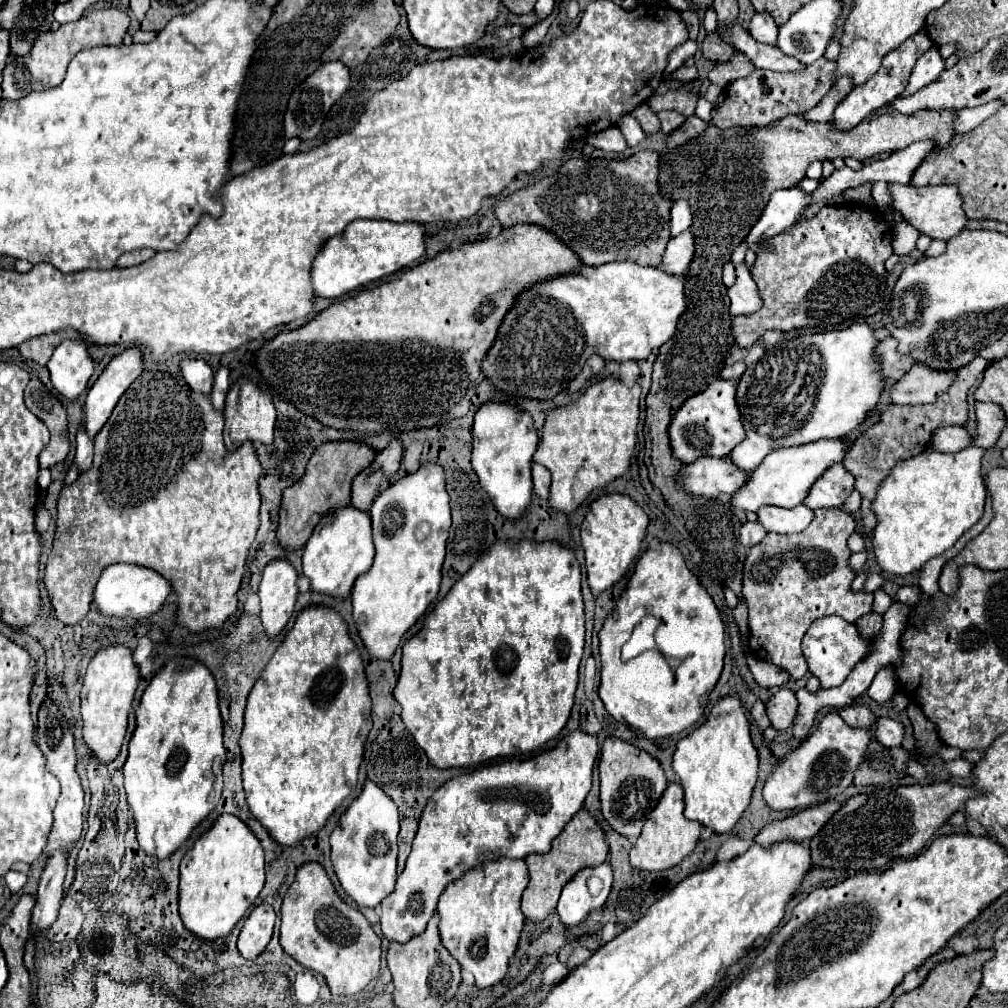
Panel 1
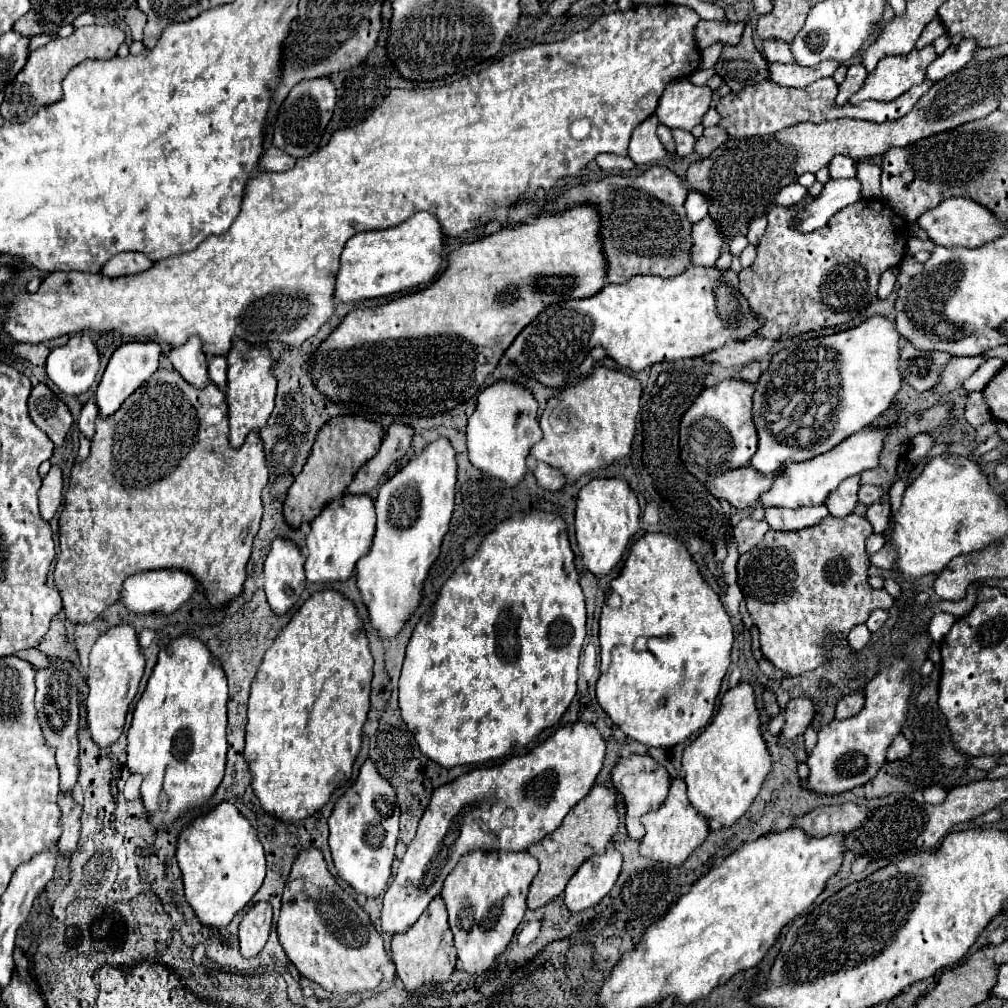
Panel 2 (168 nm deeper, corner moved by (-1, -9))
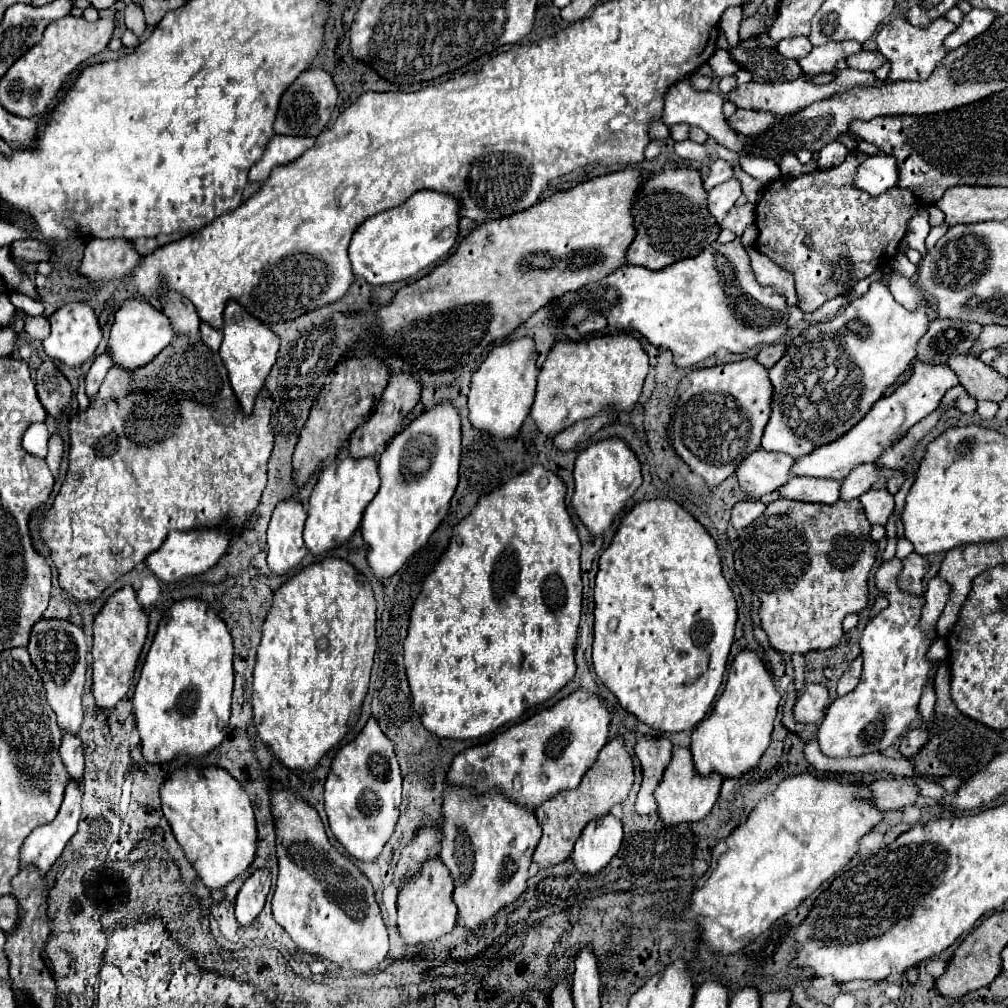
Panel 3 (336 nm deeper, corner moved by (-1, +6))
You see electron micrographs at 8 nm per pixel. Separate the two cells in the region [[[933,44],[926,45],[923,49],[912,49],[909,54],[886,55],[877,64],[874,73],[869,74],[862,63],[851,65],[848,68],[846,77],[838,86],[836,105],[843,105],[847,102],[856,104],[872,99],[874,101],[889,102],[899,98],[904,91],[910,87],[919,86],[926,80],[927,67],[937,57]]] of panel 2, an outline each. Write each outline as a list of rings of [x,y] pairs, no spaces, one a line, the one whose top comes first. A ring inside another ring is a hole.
[[[933,44],[926,45],[923,49],[912,49],[909,54],[886,55],[882,57],[877,64],[874,73],[868,76],[865,84],[849,99],[849,103],[856,104],[862,101],[872,99],[874,101],[889,102],[899,98],[904,91],[910,90],[910,87],[919,86],[926,80],[927,67],[937,57]]]
[[[862,63],[851,65],[848,68],[843,83],[838,86],[836,105],[847,103],[851,96],[858,93],[860,88],[863,87],[863,84],[865,84],[865,80],[868,79],[869,75],[870,74]]]

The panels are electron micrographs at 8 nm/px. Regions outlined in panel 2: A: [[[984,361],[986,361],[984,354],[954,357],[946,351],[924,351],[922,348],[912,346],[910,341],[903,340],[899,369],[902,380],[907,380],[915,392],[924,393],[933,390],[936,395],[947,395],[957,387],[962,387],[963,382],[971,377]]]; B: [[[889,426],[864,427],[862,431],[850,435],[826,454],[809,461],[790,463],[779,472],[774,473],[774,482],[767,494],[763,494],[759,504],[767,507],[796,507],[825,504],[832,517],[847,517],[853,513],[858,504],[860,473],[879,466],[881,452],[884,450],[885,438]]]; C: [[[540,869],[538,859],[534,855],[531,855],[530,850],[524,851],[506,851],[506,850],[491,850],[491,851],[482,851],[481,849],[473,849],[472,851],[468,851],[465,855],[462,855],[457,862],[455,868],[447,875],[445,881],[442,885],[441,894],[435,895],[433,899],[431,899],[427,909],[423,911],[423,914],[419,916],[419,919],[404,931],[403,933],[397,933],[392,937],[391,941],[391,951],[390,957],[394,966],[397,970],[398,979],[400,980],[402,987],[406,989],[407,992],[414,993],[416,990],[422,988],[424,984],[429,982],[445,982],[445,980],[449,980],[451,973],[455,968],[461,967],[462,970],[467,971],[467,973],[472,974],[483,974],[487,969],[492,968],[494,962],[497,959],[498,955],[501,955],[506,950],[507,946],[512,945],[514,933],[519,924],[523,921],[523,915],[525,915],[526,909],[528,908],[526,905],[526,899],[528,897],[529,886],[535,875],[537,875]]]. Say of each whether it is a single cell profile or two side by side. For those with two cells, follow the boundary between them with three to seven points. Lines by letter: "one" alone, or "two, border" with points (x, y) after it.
A: two, border (954, 357), (941, 372), (941, 379), (933, 389)
B: two, border (859, 474), (852, 474), (846, 478), (824, 503)
C: two, border (441, 894), (440, 897), (444, 902), (447, 912), (448, 927), (453, 935), (458, 964)

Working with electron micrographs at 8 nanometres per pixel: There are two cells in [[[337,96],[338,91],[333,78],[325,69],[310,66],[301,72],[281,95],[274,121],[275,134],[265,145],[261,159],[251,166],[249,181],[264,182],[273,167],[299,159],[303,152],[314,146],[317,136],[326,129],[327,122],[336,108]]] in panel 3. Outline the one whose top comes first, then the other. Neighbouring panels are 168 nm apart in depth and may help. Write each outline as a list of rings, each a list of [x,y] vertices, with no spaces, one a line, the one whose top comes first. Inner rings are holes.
[[[310,66],[301,72],[281,95],[274,121],[275,133],[317,139],[323,129],[326,129],[327,122],[336,108],[337,96],[338,91],[332,76],[321,67]]]
[[[274,134],[265,145],[261,159],[251,166],[249,181],[264,182],[275,166],[291,163],[299,159],[303,152],[314,146],[315,138]]]

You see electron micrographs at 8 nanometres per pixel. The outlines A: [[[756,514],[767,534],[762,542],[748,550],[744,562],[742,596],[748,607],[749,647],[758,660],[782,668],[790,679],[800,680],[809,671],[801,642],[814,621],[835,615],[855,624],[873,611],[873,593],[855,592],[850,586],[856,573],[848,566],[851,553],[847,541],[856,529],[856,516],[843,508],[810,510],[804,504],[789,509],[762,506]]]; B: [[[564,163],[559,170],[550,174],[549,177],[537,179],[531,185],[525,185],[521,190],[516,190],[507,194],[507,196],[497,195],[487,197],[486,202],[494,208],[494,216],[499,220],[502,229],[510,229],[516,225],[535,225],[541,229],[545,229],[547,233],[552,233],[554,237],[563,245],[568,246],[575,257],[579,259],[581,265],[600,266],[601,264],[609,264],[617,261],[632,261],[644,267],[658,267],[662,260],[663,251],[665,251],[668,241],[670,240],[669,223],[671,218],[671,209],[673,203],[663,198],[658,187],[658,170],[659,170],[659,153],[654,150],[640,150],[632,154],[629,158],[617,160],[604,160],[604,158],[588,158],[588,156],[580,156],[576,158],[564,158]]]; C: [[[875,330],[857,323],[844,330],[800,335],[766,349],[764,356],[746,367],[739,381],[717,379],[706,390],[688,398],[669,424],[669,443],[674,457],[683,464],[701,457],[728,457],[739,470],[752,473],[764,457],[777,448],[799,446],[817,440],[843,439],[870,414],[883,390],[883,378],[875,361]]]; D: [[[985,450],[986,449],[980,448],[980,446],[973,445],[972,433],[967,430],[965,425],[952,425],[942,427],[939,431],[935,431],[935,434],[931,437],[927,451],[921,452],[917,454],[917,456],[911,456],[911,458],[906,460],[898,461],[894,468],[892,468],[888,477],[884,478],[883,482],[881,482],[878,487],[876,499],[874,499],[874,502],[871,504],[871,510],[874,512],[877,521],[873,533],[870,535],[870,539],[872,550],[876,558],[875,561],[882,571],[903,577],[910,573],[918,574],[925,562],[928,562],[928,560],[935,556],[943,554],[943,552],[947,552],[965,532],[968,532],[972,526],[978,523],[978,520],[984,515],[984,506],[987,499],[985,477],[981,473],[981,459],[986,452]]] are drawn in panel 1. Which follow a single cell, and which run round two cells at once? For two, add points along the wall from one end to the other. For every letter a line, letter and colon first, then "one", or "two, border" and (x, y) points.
A: two, border (813, 510), (812, 519), (804, 529), (788, 534), (767, 533)
B: one
C: two, border (737, 382), (734, 390), (734, 401), (737, 405), (744, 436), (727, 456)
D: two, border (972, 445), (955, 453), (927, 451)

